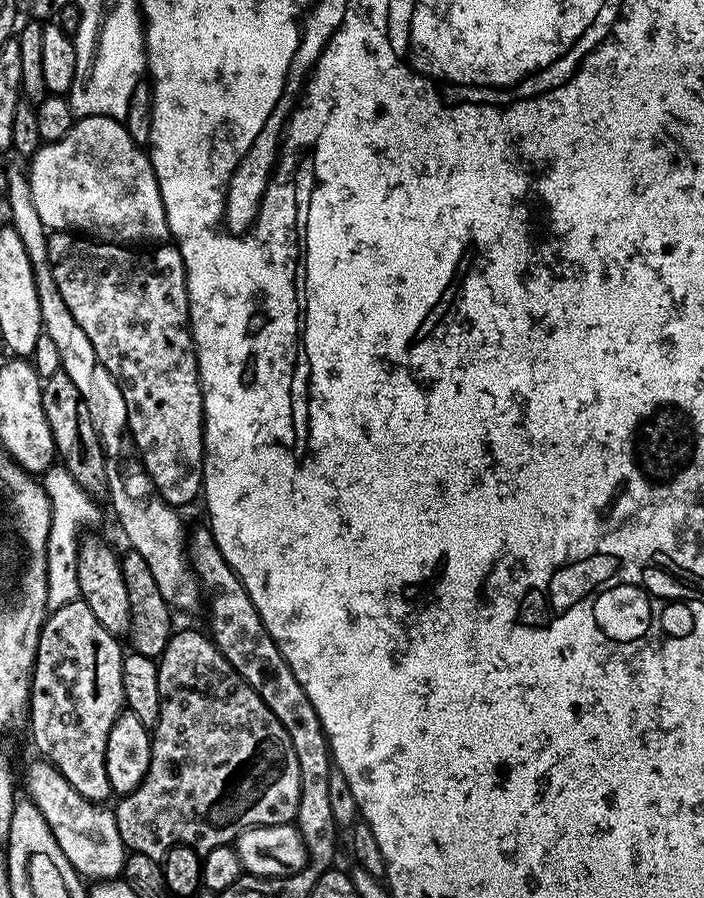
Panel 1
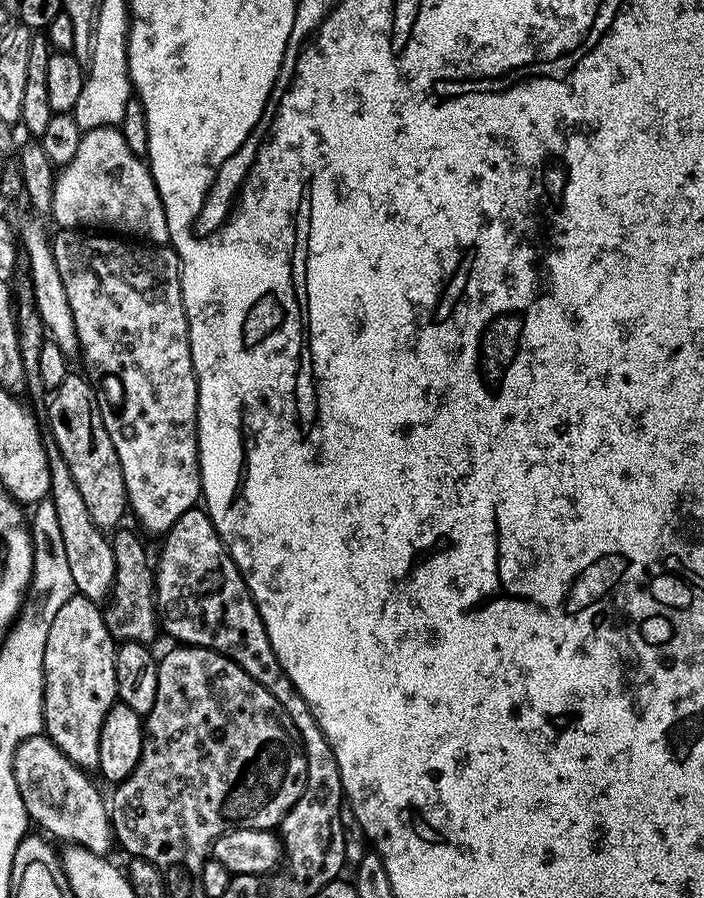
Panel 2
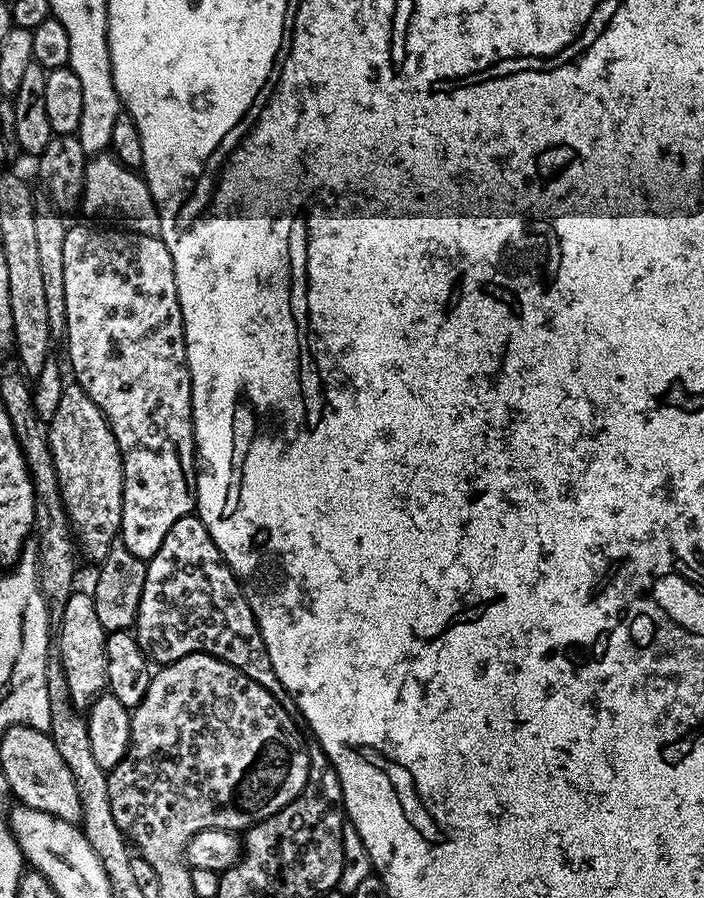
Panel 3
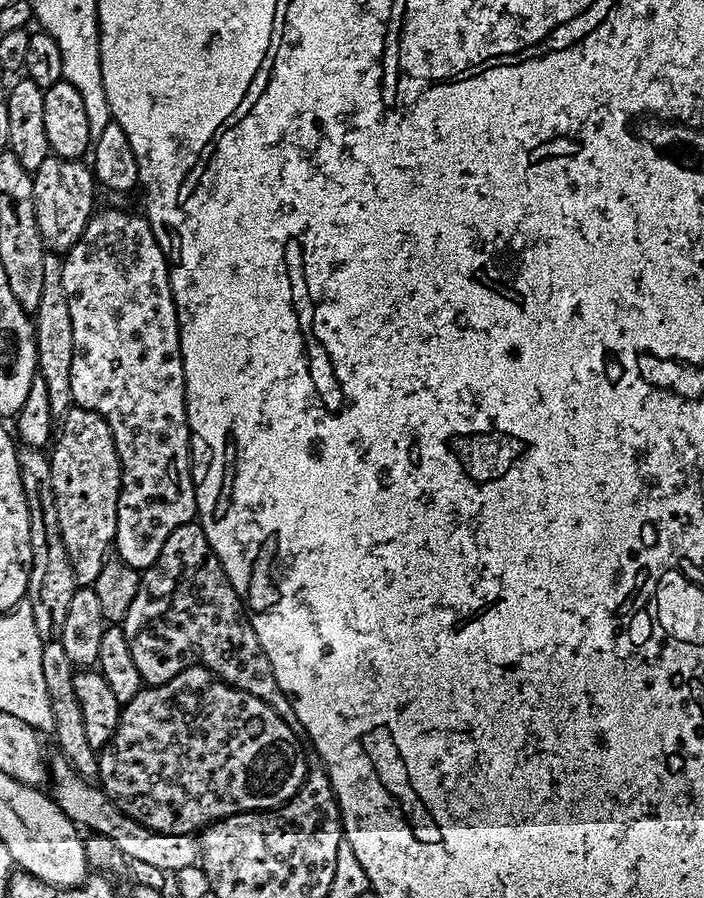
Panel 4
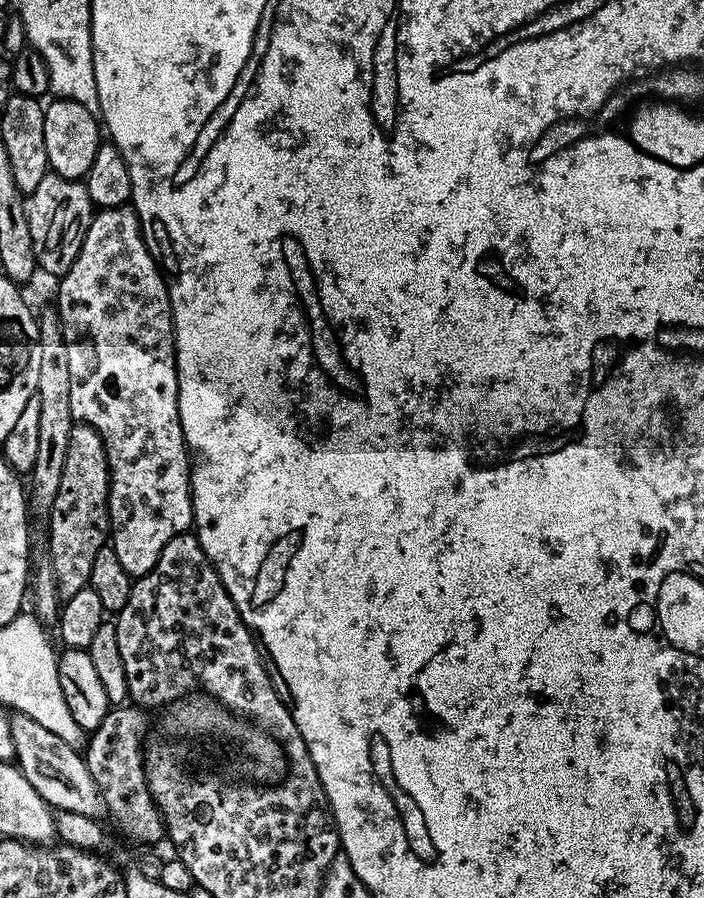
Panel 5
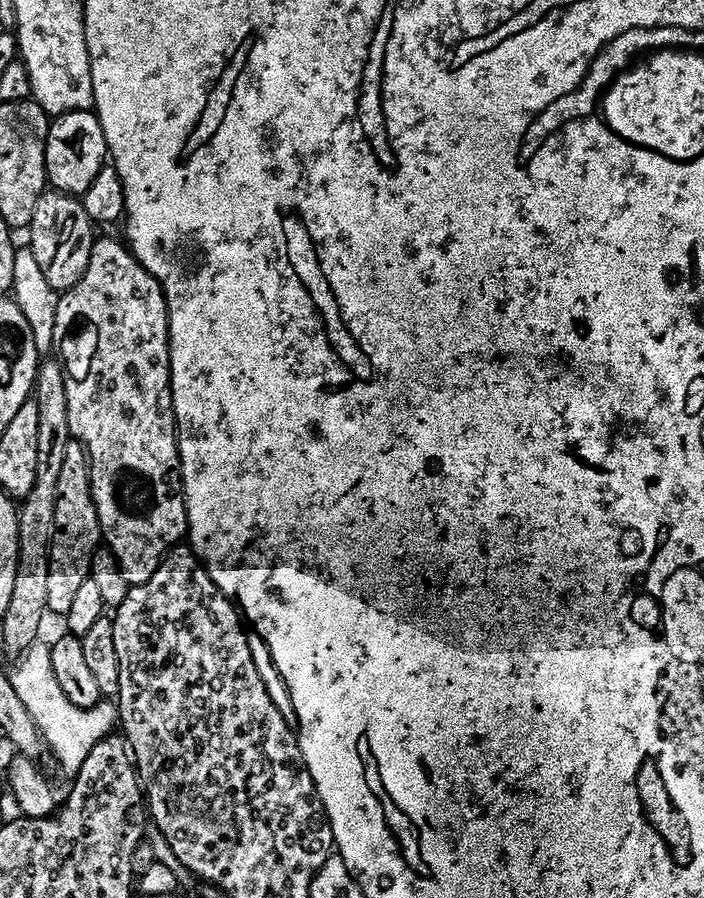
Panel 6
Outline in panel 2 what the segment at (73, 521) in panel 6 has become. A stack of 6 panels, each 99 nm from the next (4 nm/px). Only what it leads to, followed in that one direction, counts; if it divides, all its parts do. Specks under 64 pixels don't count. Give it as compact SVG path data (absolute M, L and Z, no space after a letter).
M69 374L51 393L47 401L46 418L47 431L54 436L58 450L70 468L74 483L90 512L90 518L100 529L115 529L123 521L120 519L124 512L126 516L129 511L128 495L112 435L108 432L106 419L100 413L100 404L96 401L96 392L92 389L91 382L84 376Z

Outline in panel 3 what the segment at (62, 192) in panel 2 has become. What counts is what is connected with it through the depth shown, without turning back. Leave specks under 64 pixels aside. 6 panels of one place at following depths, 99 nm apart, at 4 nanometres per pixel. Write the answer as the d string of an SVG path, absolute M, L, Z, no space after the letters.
M97 154L84 165L84 192L80 195L79 207L88 216L97 216L97 221L147 236L159 236L160 215L148 183L139 171L122 166L111 154Z

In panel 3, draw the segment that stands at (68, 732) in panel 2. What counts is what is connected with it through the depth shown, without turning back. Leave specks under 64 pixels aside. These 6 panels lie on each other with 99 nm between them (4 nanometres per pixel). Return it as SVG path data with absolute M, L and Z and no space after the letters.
M73 591L58 618L60 624L60 649L58 655L62 670L66 674L66 686L70 686L70 698L74 706L81 710L105 691L106 678L106 633L98 614L94 611L94 602L87 591Z

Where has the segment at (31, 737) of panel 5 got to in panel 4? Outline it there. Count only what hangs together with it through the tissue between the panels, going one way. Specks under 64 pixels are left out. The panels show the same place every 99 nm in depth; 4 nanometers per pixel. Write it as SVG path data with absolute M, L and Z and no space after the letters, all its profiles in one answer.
M53 756L53 760L52 757L50 760L50 792L56 805L71 818L73 824L81 829L89 828L89 833L105 836L114 842L124 855L125 861L147 862L150 866L158 866L158 870L165 874L174 874L182 870L182 866L190 866L200 860L200 841L195 835L152 832L134 818L130 818L121 808L114 806L112 799L105 796L103 788L78 775L63 756Z

